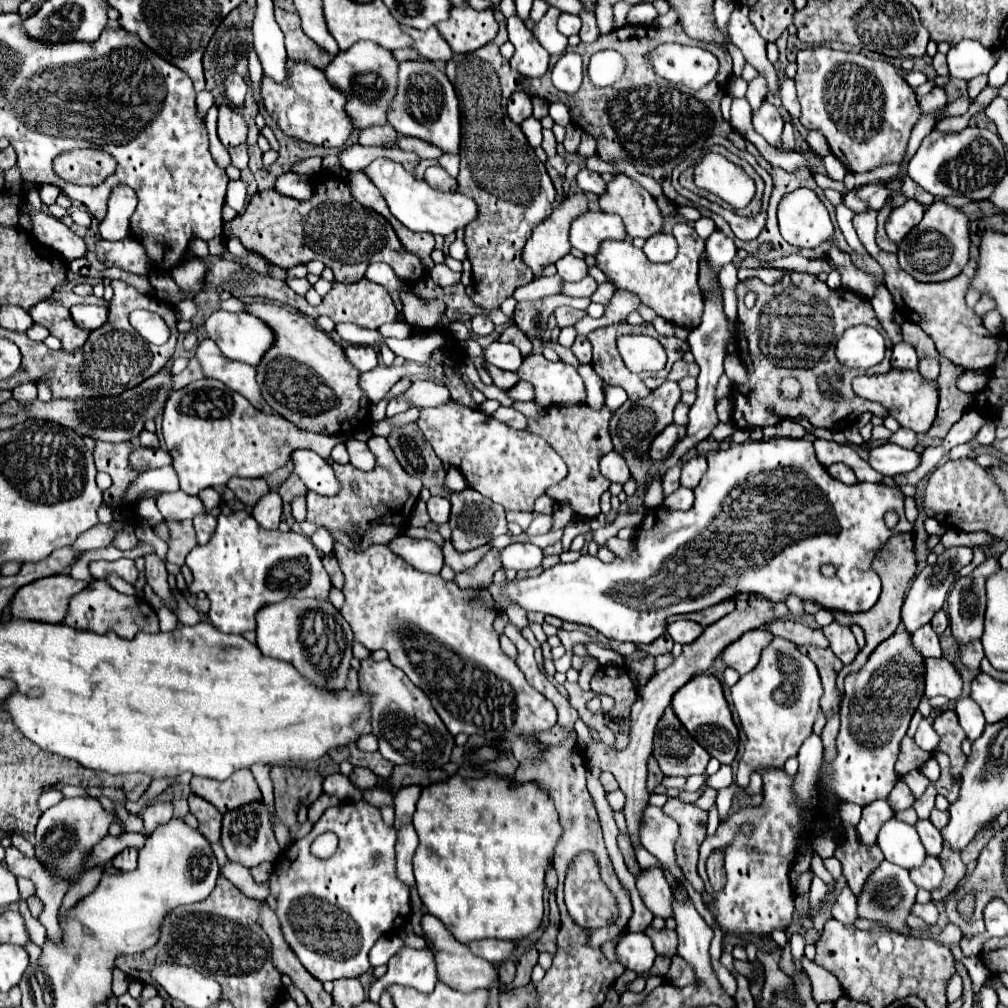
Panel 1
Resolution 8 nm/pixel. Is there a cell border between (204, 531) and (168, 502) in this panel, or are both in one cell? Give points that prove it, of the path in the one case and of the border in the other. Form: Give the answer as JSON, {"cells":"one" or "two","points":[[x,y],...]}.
{"cells":"two","points":[[192,520],[194,518],[197,518],[199,515],[204,514],[209,514],[217,518]]}

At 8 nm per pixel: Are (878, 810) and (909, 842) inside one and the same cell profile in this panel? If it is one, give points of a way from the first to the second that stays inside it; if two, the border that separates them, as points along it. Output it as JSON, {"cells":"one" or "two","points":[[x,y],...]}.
{"cells":"two","points":[[877,842],[877,837],[879,831],[881,830],[881,827],[894,816]]}

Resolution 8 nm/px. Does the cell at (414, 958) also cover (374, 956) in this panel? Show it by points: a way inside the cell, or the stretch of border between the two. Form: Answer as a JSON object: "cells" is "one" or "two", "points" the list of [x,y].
{"cells":"two","points":[[387,965],[389,959],[393,958],[393,955],[396,955],[403,947],[406,947]]}

